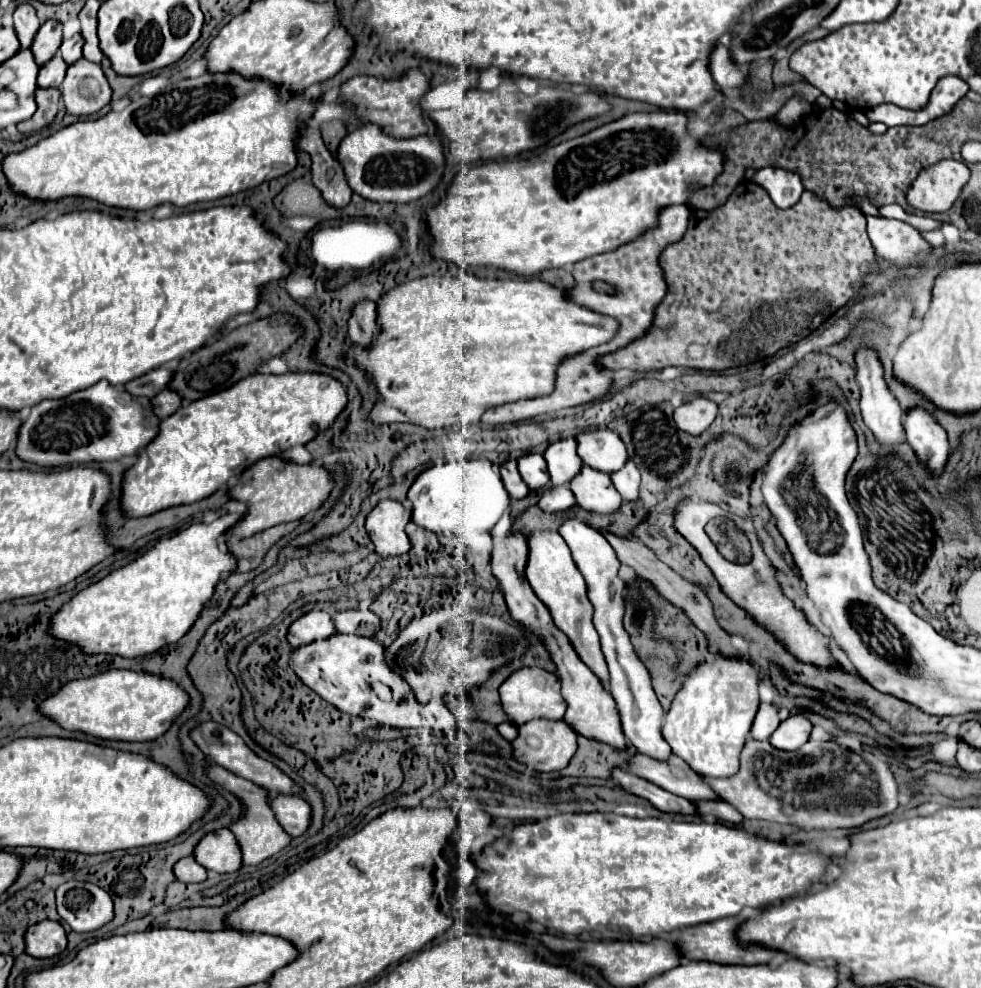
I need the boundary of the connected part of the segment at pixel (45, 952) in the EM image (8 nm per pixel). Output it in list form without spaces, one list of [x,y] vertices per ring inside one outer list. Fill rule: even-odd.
[[[39,921],[25,933],[25,953],[33,957],[53,957],[67,947],[65,929],[59,921]]]

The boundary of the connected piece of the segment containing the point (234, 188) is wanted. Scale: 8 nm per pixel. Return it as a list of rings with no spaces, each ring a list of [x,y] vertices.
[[[203,73],[201,77],[195,79],[185,79],[185,81],[175,81],[167,87],[163,87],[153,99],[151,97],[137,97],[133,99],[121,113],[119,111],[109,111],[107,115],[95,119],[95,121],[77,121],[69,127],[59,129],[57,133],[41,139],[37,145],[19,151],[19,153],[9,153],[7,157],[3,157],[1,165],[3,165],[3,173],[7,177],[7,183],[11,187],[13,193],[23,195],[27,199],[33,201],[59,201],[63,197],[87,197],[87,199],[95,199],[99,203],[105,203],[109,207],[119,207],[119,209],[133,209],[133,211],[143,211],[143,209],[151,209],[163,203],[171,203],[175,207],[187,207],[191,203],[201,203],[201,201],[213,201],[213,199],[221,199],[227,195],[235,195],[239,191],[245,191],[247,187],[253,189],[257,185],[261,185],[263,181],[271,181],[275,177],[281,177],[285,173],[289,173],[291,169],[295,169],[297,165],[297,153],[295,153],[295,139],[297,139],[297,131],[299,131],[299,123],[311,119],[311,115],[315,113],[315,101],[307,99],[303,93],[301,95],[293,95],[293,99],[285,99],[281,97],[281,93],[277,93],[279,89],[273,87],[271,83],[265,83],[261,79],[251,79],[251,81],[243,81],[243,77],[237,77],[235,73],[225,73],[225,75],[211,75],[211,73]]]

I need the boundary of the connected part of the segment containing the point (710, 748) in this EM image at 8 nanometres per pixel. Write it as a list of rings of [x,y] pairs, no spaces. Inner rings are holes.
[[[721,655],[713,657],[713,663],[695,667],[685,679],[681,691],[671,703],[669,713],[663,717],[663,739],[669,743],[673,755],[681,757],[695,773],[703,777],[727,777],[735,775],[739,767],[739,753],[747,741],[753,717],[759,707],[759,687],[761,673],[745,659],[725,659]]]

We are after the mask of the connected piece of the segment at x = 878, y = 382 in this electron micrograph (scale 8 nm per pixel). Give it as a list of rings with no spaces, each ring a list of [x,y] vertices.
[[[861,345],[855,351],[855,363],[857,363],[855,379],[857,379],[859,387],[861,387],[861,415],[863,415],[865,425],[873,431],[873,435],[877,437],[879,443],[899,445],[901,441],[905,441],[903,411],[899,407],[899,401],[895,399],[895,395],[891,393],[891,389],[887,387],[887,383],[883,379],[883,363],[879,359],[879,353],[869,345]]]

